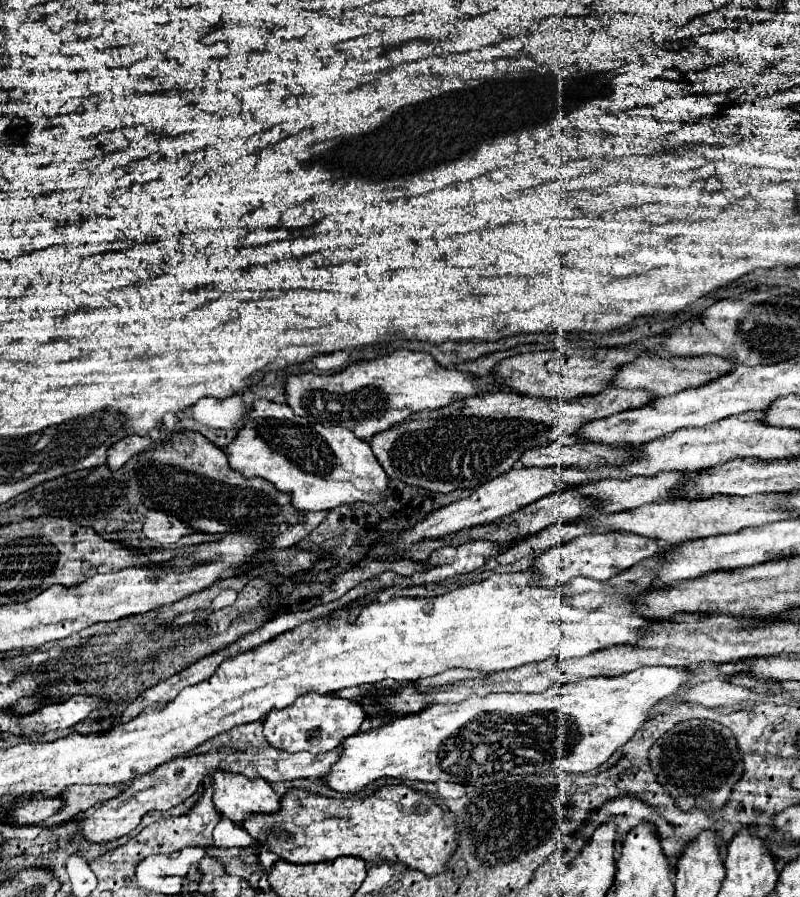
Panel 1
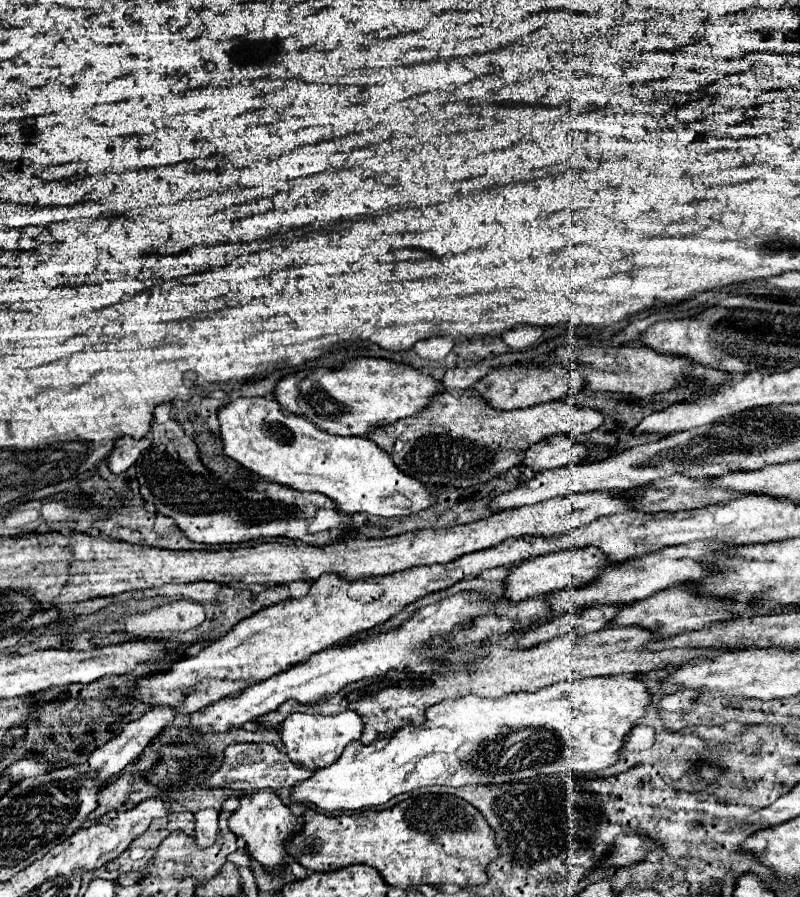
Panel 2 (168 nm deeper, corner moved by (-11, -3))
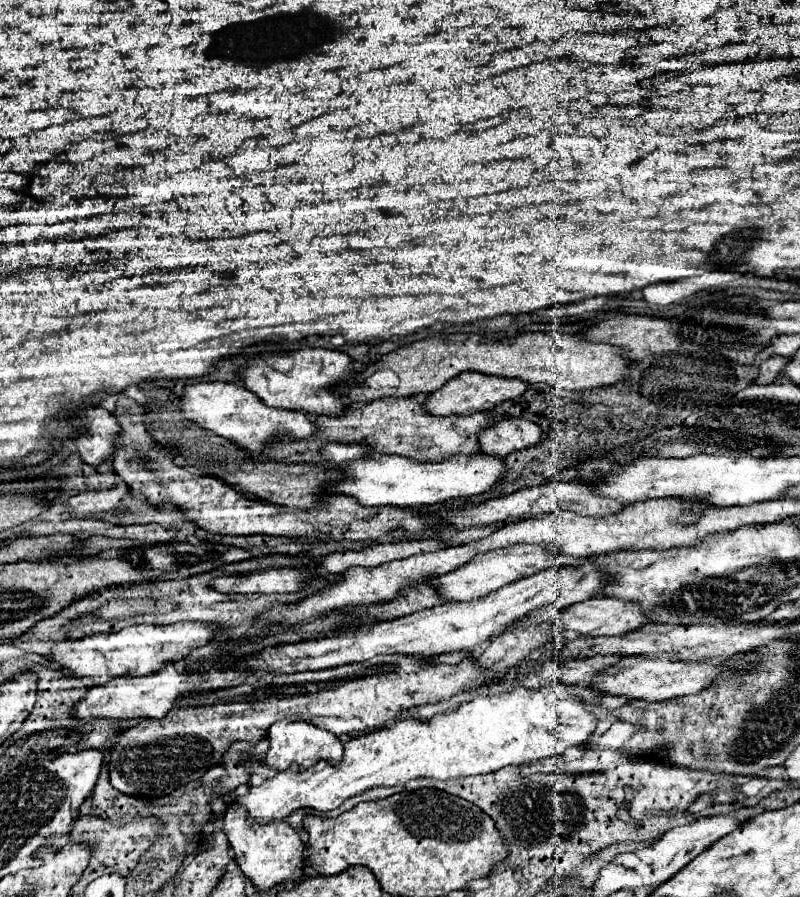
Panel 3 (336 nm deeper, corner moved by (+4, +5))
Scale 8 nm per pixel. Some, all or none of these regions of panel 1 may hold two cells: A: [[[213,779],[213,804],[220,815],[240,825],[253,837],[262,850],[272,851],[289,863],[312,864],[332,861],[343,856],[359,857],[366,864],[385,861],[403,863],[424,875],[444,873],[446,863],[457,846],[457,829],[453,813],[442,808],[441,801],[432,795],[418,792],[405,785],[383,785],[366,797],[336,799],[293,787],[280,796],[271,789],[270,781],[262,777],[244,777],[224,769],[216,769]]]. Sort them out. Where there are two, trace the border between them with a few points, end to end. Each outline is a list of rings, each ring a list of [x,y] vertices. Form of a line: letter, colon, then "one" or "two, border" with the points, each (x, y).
A: two, border (280, 798), (279, 807), (276, 810), (273, 812), (251, 813), (241, 821), (240, 825)

